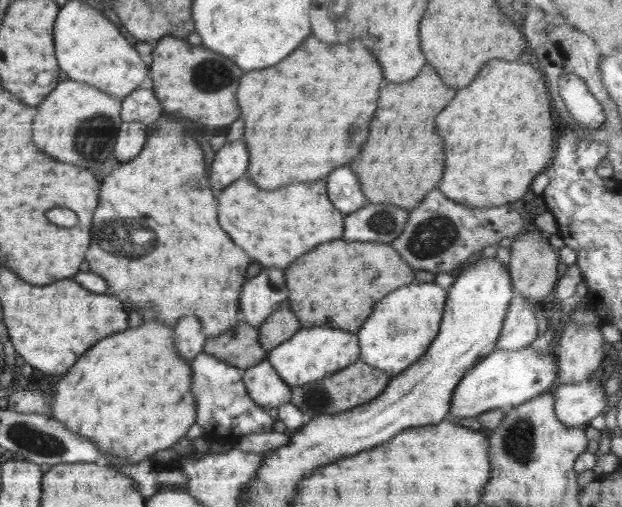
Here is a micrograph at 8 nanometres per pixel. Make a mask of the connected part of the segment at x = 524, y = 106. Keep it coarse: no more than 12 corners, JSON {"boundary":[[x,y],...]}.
{"boundary":[[493,59],[435,119],[439,192],[525,200],[553,159],[543,73]]}

